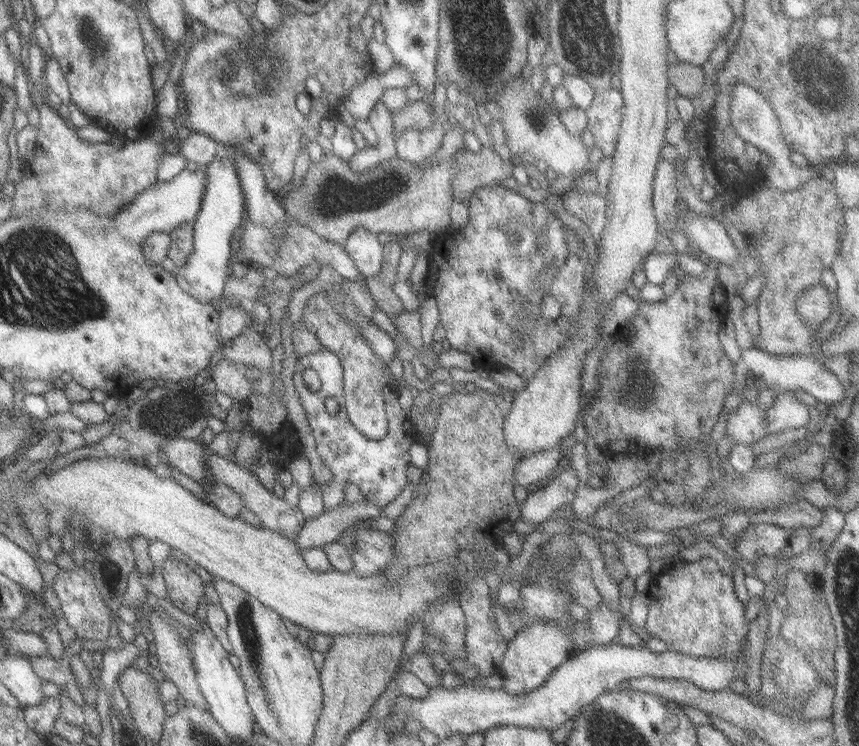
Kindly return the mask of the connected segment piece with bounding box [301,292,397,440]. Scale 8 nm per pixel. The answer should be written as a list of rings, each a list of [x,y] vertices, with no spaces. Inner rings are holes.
[[[324,292],[316,293],[307,301],[303,309],[301,323],[318,338],[322,347],[336,354],[340,360],[343,370],[345,410],[350,423],[368,440],[384,438],[389,427],[385,410],[385,396],[389,386],[397,383],[396,378],[387,367],[388,364],[374,354],[366,340],[337,315],[329,303],[328,295]]]

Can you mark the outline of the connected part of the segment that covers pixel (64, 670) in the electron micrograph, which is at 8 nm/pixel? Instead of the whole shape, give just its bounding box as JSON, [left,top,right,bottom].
[30,644,84,706]

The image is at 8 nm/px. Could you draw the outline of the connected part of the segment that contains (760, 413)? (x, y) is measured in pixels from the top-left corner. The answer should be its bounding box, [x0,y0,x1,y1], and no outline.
[726,403,766,444]

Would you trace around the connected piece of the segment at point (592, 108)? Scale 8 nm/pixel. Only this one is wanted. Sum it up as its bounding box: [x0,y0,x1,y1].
[585,87,623,158]

